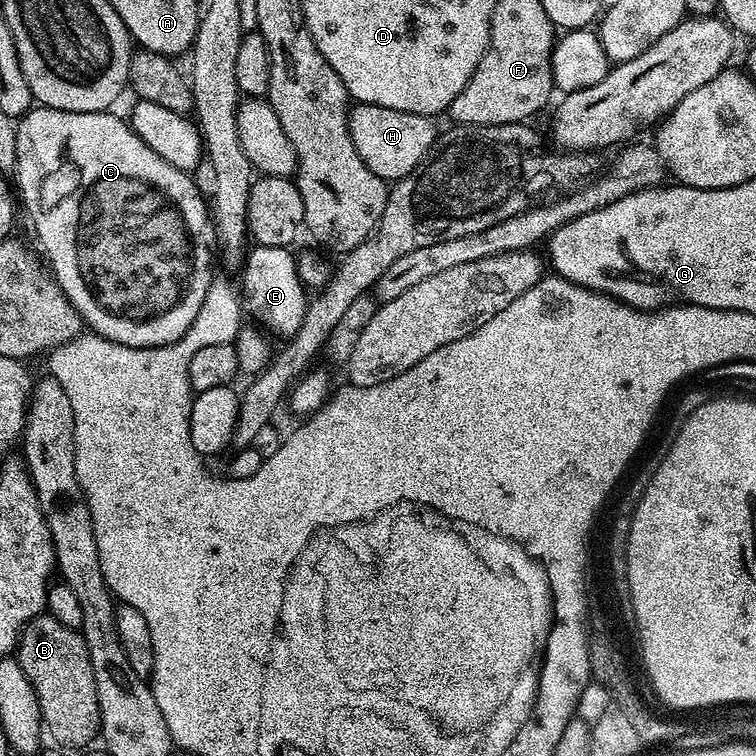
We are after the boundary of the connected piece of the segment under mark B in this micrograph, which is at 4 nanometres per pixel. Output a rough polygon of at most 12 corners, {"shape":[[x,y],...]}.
{"shape":[[52,616],[22,629],[14,657],[45,733],[82,748],[99,733],[84,637]]}

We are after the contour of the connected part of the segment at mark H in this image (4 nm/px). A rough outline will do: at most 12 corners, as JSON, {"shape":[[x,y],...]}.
{"shape":[[357,103],[354,150],[386,182],[436,141],[433,117]]}

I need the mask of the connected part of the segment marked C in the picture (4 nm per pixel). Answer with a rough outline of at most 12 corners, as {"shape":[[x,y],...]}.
{"shape":[[33,106],[15,187],[103,340],[196,321],[214,229],[115,111]]}

